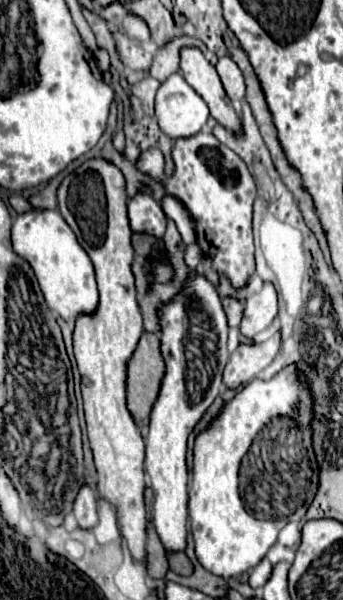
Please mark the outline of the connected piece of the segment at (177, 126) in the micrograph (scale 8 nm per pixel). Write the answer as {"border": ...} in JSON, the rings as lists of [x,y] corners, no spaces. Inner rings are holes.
{"border":[[[172,74],[156,92],[156,120],[160,130],[172,138],[196,136],[208,122],[208,106],[198,92],[182,78]]]}

